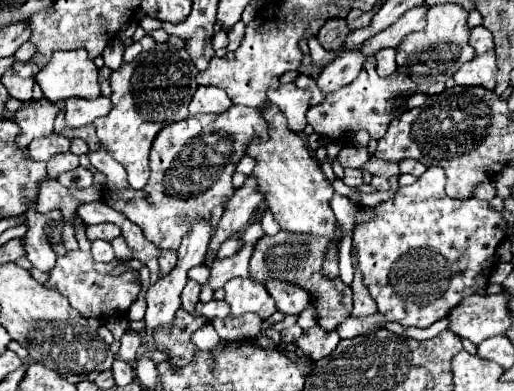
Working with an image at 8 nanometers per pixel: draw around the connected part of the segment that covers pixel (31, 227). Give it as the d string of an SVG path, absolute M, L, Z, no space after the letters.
M36 199L28 201L28 209L24 211L26 219L26 235L24 239L24 251L26 259L40 271L50 271L56 263L56 253L52 251L48 237L44 233L44 225L49 221L61 221L63 219L61 211L53 210L42 214L36 211Z

